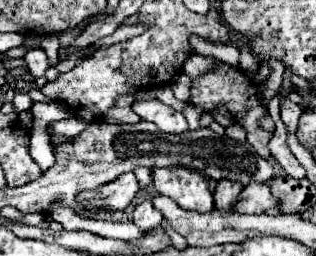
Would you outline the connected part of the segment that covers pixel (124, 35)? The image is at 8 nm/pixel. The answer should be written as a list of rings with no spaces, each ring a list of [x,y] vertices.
[[[122,24],[122,26],[116,28],[114,34],[96,40],[96,42],[94,42],[94,48],[108,48],[108,46],[112,46],[112,44],[116,44],[116,42],[128,40],[128,38],[132,38],[132,36],[136,36],[136,34],[142,34],[142,32],[144,32],[144,26],[140,26],[140,24],[136,24],[136,26],[126,26],[126,24]]]

